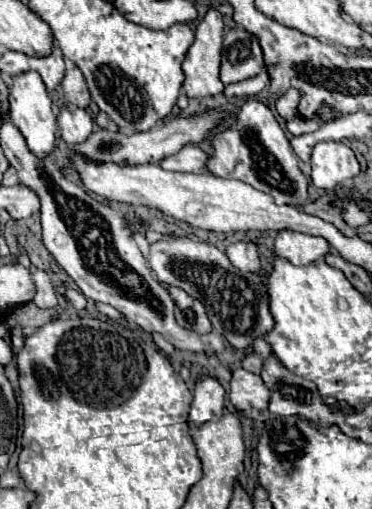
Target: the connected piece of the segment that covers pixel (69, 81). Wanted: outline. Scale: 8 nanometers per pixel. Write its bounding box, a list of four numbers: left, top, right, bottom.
[61,63,91,107]

